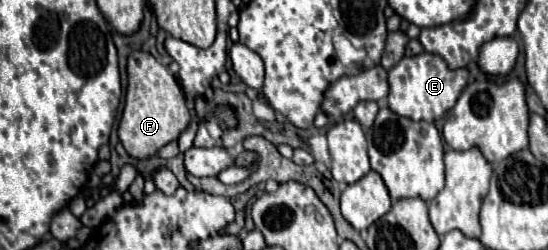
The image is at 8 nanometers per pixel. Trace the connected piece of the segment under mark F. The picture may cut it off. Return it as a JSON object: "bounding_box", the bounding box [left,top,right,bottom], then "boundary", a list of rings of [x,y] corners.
{"bounding_box":[118,51,190,157],"boundary":[[[132,51],[128,57],[128,89],[122,119],[118,125],[118,137],[128,155],[152,157],[158,149],[178,139],[188,127],[190,113],[184,103],[182,89],[168,67],[158,63],[150,53]]]}

